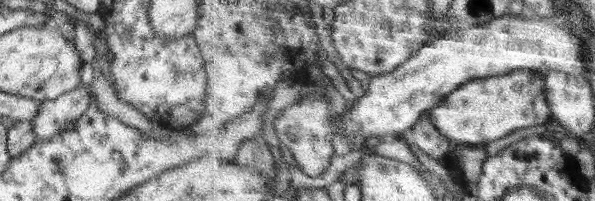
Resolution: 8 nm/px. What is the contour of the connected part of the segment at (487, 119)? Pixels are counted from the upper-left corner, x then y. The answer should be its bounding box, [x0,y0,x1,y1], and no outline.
[430,69,554,146]

